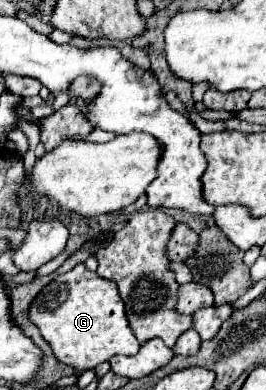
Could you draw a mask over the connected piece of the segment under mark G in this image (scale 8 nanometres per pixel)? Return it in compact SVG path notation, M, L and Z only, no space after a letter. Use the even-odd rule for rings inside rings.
M77 264L73 270L49 282L33 300L29 318L37 324L41 336L51 344L55 356L81 372L93 370L97 364L117 354L133 356L141 346L129 330L117 284L89 272L85 264Z

